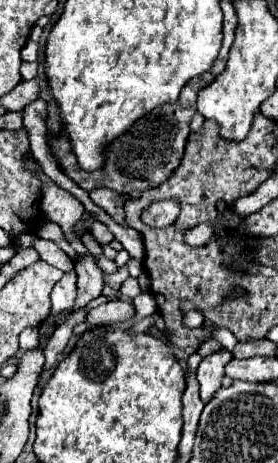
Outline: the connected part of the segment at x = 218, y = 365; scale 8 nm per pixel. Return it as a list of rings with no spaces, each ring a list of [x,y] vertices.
[[[221,348],[219,352],[213,352],[209,356],[205,356],[199,364],[199,370],[197,370],[197,380],[199,380],[199,394],[201,394],[201,400],[207,402],[219,388],[221,388],[221,378],[225,376],[225,364],[233,358],[233,354],[225,348]]]

